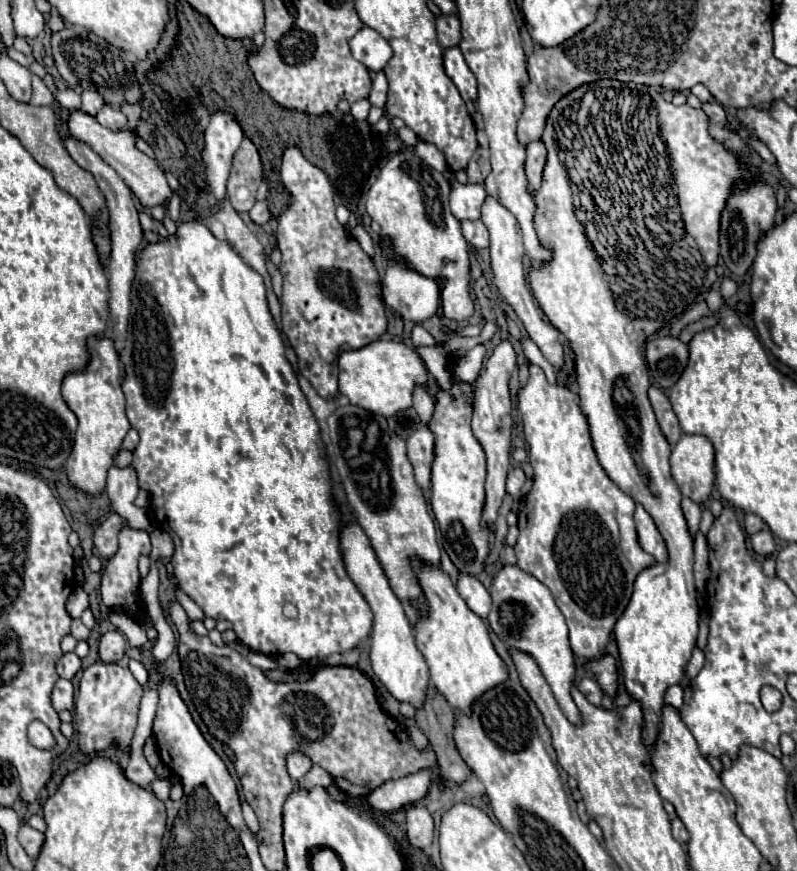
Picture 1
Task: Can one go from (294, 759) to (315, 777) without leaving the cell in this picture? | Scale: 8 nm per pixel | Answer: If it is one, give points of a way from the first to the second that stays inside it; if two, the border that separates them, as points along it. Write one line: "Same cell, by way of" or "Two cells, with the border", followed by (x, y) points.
Two cells, with the border (296, 784), (309, 771), (311, 771), (314, 764)

